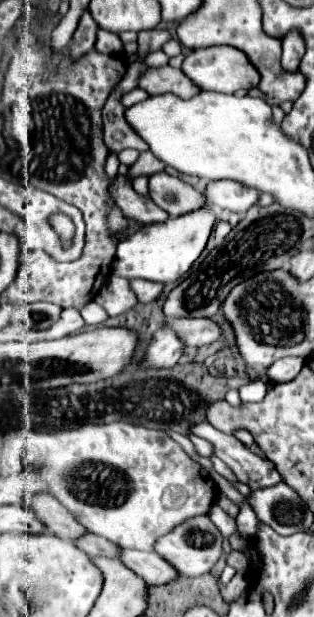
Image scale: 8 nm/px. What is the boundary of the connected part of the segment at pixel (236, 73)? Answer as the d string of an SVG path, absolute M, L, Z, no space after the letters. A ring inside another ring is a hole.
M209 46L209 48L197 48L193 50L181 70L201 88L201 90L217 90L223 94L233 94L241 88L251 90L259 86L259 72L257 68L247 60L245 52L235 50L233 46Z

